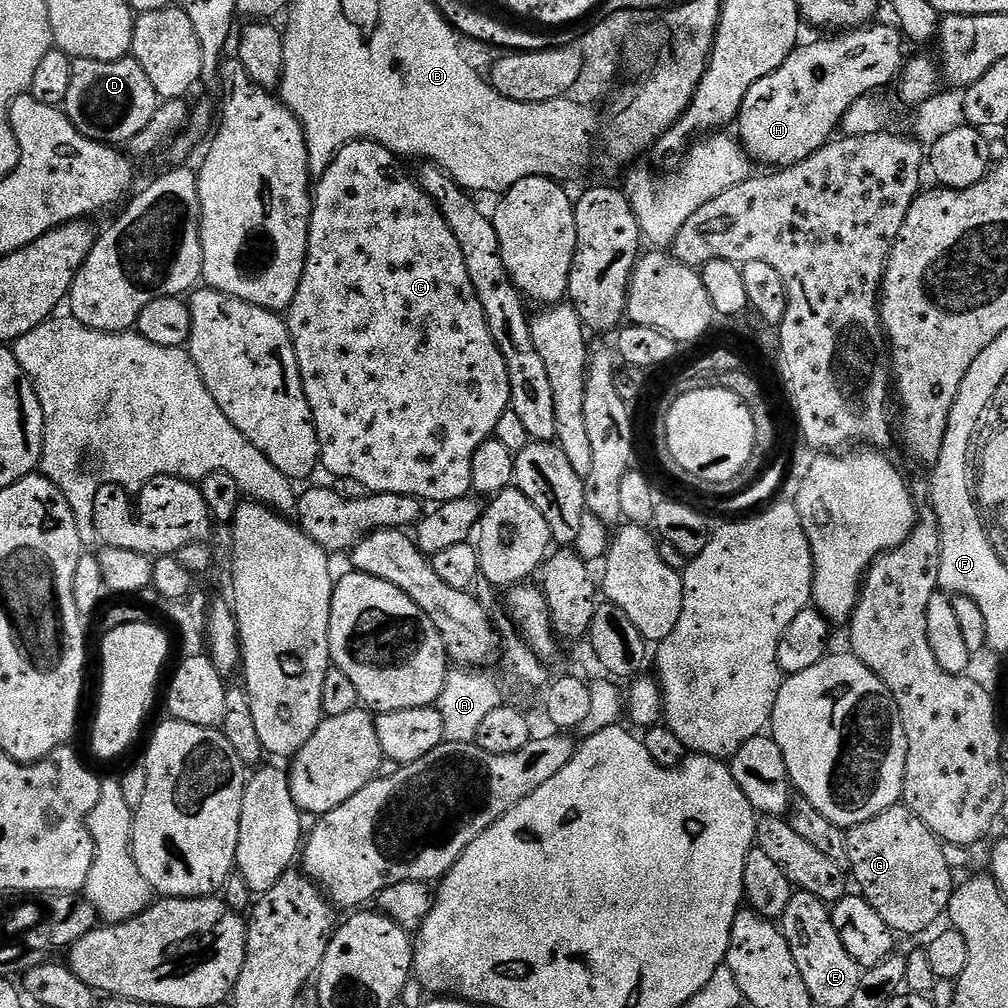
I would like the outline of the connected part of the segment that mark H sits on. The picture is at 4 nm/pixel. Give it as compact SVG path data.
M878 23L833 35L836 36L833 40L801 43L790 54L790 58L786 58L786 62L782 62L782 66L774 70L774 74L766 74L766 78L758 78L758 82L750 86L740 107L738 136L744 151L757 165L769 164L767 167L772 170L793 168L798 162L810 158L810 154L817 152L837 135L844 115L850 110L850 106L854 106L854 102L871 97L876 94L872 92L886 87L887 84L897 83L906 63L906 37L895 23Z

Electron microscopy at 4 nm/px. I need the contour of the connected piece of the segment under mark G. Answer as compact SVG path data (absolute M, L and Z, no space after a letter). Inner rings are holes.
M897 806L886 809L882 814L870 818L861 824L855 824L847 829L848 834L848 863L851 879L858 887L859 895L882 914L882 922L892 928L893 933L904 936L916 936L919 932L927 930L931 924L936 924L948 911L948 903L954 891L952 884L952 868L948 865L948 860L944 857L945 845L936 839L918 818L908 808Z

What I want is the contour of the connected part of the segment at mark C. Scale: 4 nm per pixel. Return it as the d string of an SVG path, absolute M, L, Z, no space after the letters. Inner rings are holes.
M354 140L346 145L339 154L332 160L332 164L326 170L324 176L319 177L314 188L314 199L312 202L312 221L310 222L310 234L308 235L308 253L306 254L306 266L302 274L302 282L298 286L298 294L294 302L289 306L286 313L286 323L288 332L292 335L292 345L298 358L298 370L302 374L302 386L306 390L306 402L312 411L312 421L318 434L320 443L320 464L332 476L341 476L344 480L353 480L356 484L361 484L361 489L369 493L385 492L386 494L398 494L399 496L414 496L421 502L433 500L433 505L439 506L457 500L472 492L471 467L474 466L474 450L482 446L482 442L493 439L498 418L510 407L510 374L506 370L506 362L490 334L490 326L486 314L482 310L482 302L478 302L478 294L470 282L470 274L466 274L466 258L462 258L462 246L458 246L458 238L450 230L448 223L444 221L444 215L440 212L440 207L429 198L428 193L416 183L411 175L404 176L400 169L401 161L392 155L390 150L386 150L381 144L375 144L372 140Z

